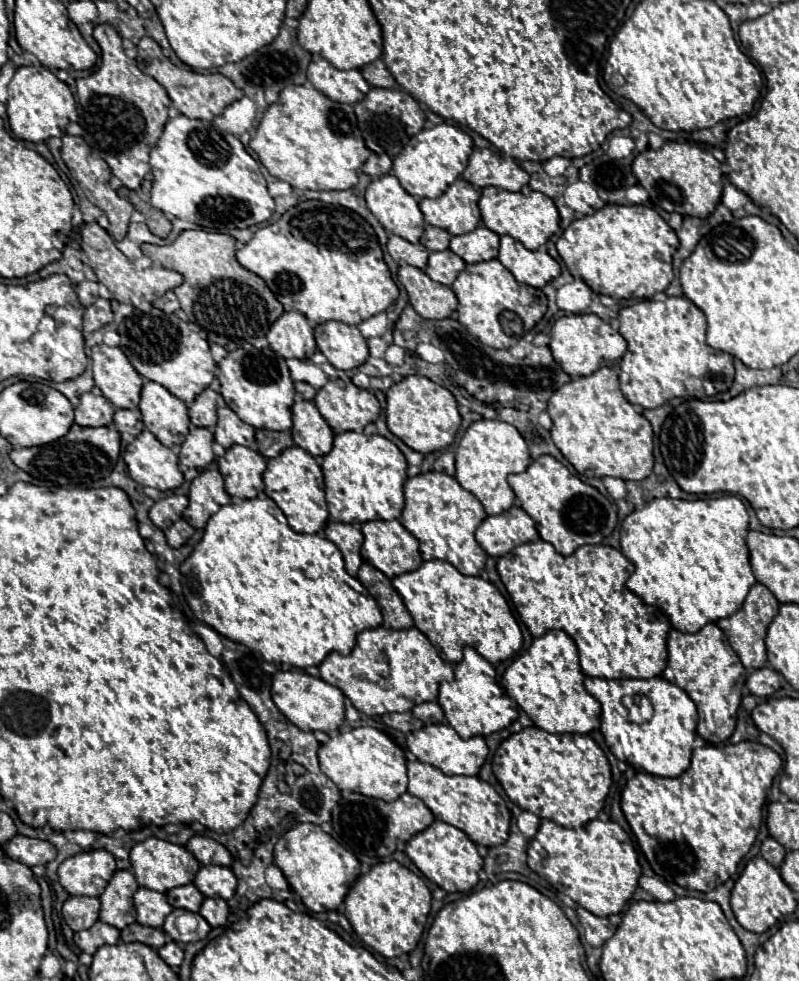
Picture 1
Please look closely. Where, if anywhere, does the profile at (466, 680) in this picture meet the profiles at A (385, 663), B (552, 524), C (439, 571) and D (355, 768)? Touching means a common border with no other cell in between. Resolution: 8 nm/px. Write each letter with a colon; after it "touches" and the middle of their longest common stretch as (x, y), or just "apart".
A: touches (444, 681)
B: apart
C: touches (477, 653)
D: apart

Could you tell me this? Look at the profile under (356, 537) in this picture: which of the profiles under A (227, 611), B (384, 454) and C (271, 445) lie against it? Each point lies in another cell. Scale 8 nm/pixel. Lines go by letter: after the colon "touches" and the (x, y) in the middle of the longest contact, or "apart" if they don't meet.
A: touches (341, 554)
B: touches (345, 522)
C: apart

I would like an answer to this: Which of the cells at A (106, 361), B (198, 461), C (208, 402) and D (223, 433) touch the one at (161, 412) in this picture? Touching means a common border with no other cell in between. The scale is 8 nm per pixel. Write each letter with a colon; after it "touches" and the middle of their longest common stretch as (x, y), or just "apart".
A: touches (139, 393)
B: touches (186, 435)
C: touches (188, 415)
D: apart

